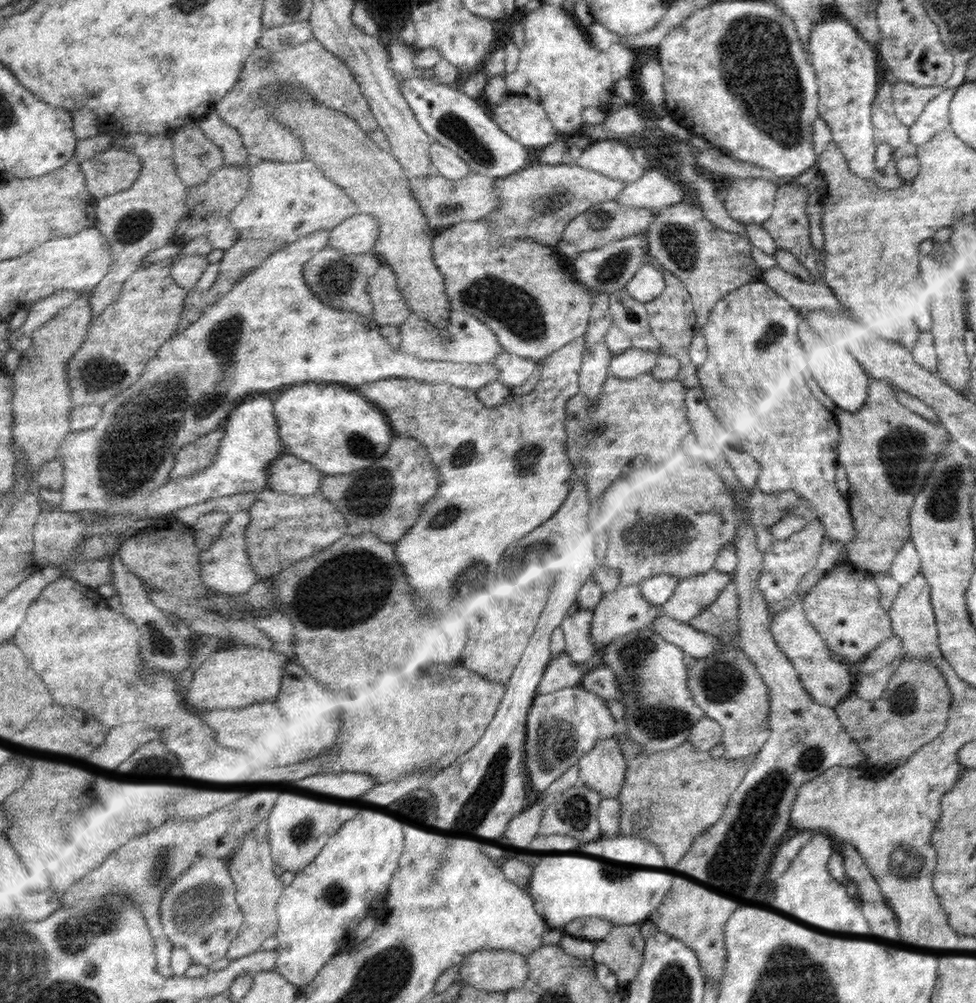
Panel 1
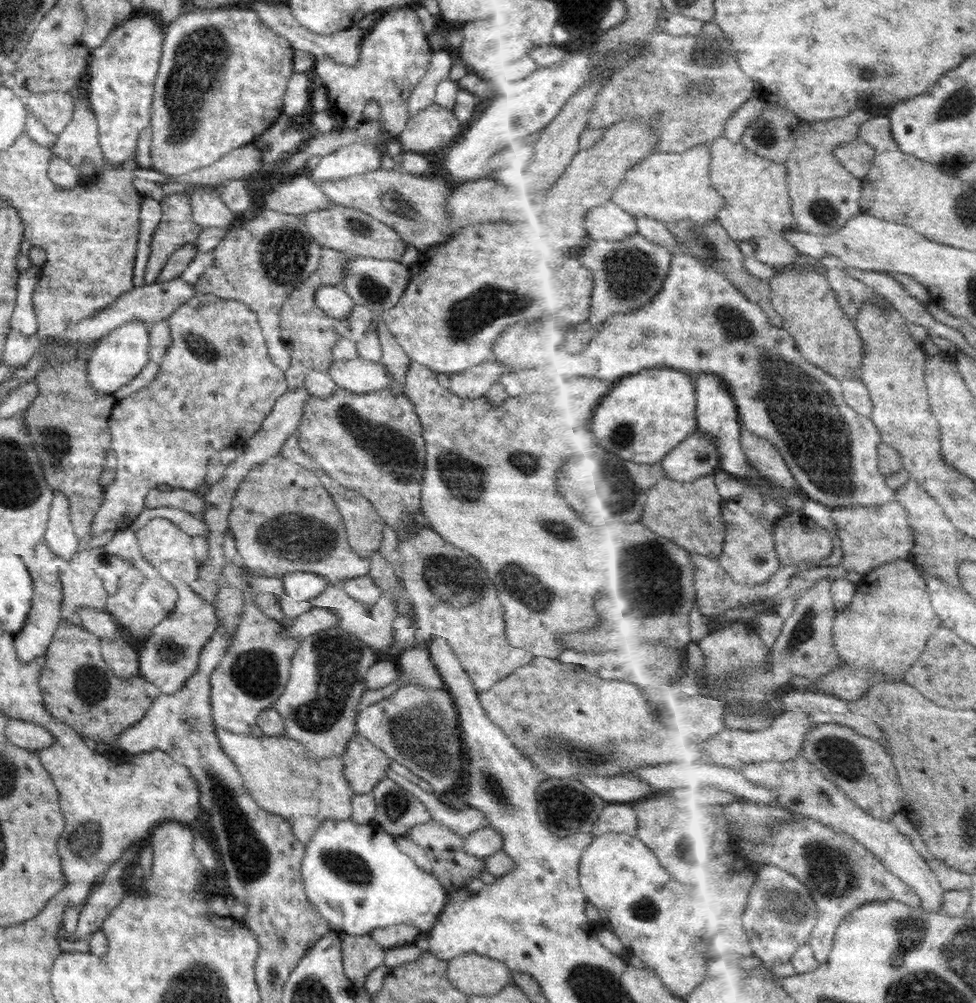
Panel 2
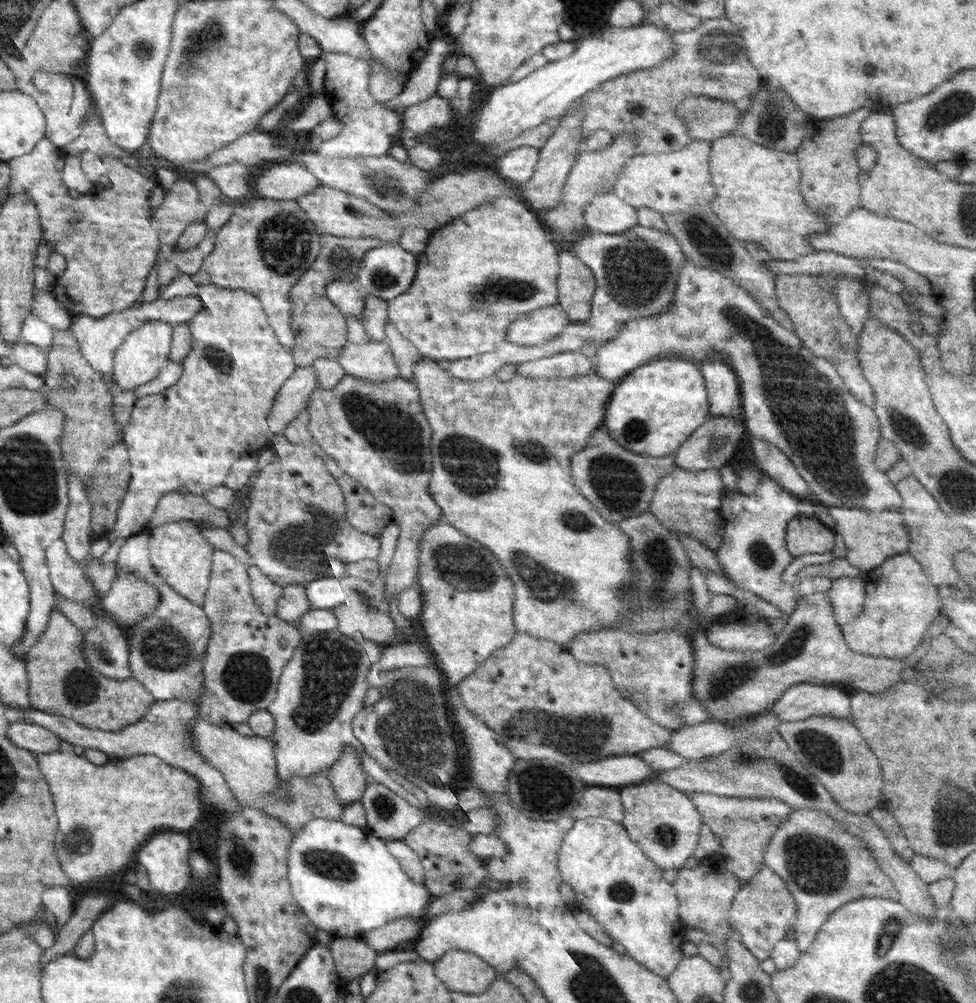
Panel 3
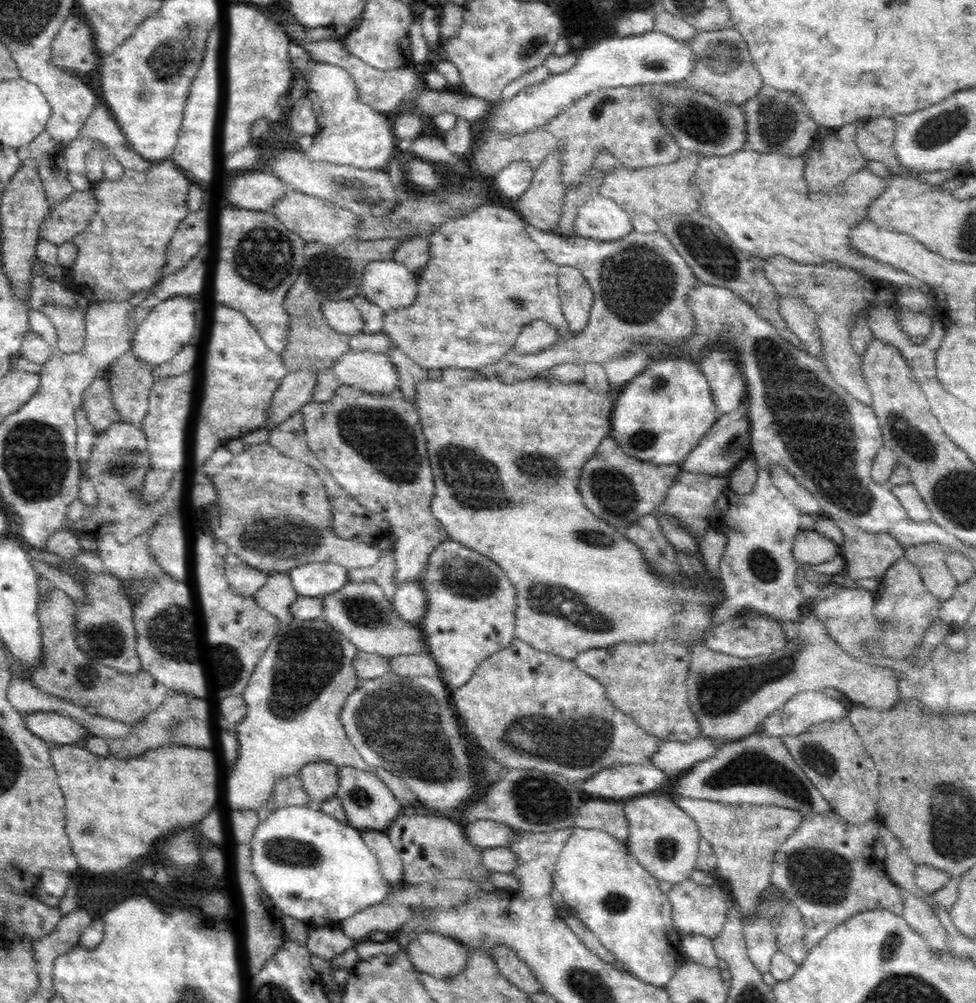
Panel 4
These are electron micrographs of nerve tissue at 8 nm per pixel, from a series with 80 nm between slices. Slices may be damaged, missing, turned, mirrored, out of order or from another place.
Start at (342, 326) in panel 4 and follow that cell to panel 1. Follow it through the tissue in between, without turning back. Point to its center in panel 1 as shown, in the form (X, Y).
(643, 287)

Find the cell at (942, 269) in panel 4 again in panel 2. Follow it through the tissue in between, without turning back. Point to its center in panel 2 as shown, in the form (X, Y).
(967, 285)

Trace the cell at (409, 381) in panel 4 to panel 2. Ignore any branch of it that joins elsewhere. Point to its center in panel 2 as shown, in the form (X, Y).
(394, 358)

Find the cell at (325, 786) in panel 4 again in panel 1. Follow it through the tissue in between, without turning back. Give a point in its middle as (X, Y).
(602, 770)

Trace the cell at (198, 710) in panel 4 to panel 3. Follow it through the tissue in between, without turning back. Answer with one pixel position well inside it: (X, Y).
(250, 763)

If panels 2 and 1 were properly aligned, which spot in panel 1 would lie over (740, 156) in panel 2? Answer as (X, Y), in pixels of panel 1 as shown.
(230, 167)

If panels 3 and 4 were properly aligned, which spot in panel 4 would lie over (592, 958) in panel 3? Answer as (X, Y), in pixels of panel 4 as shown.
(590, 968)

